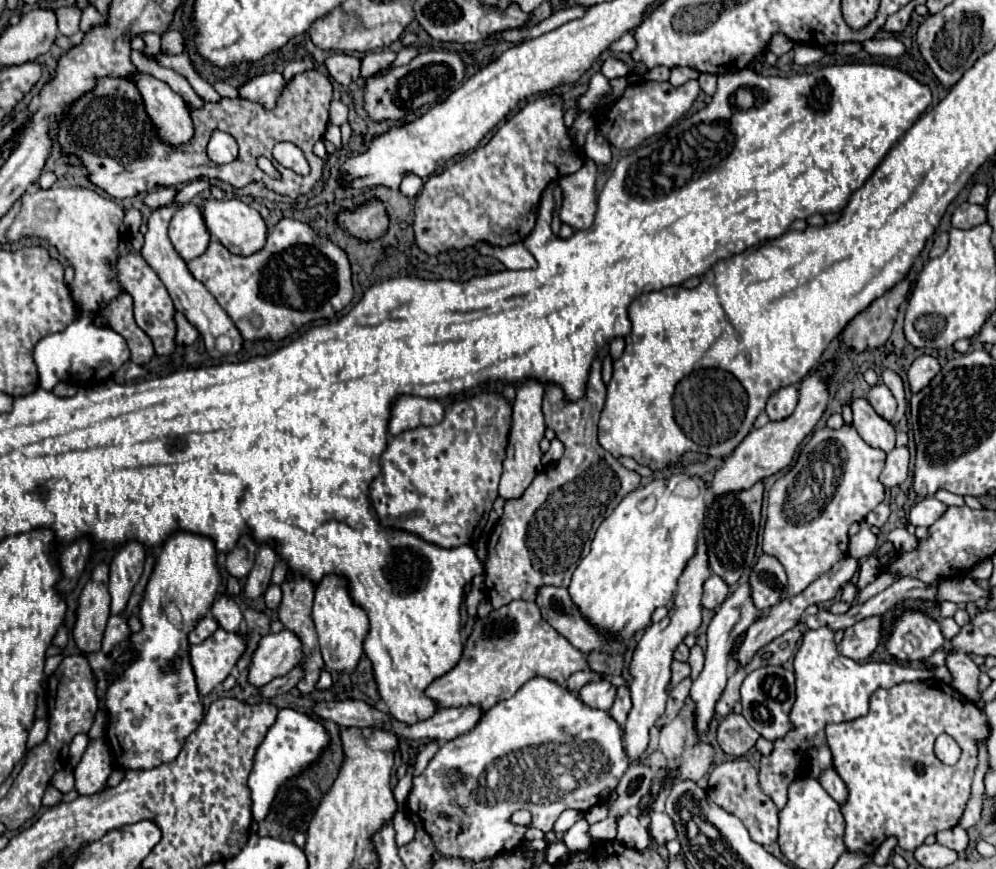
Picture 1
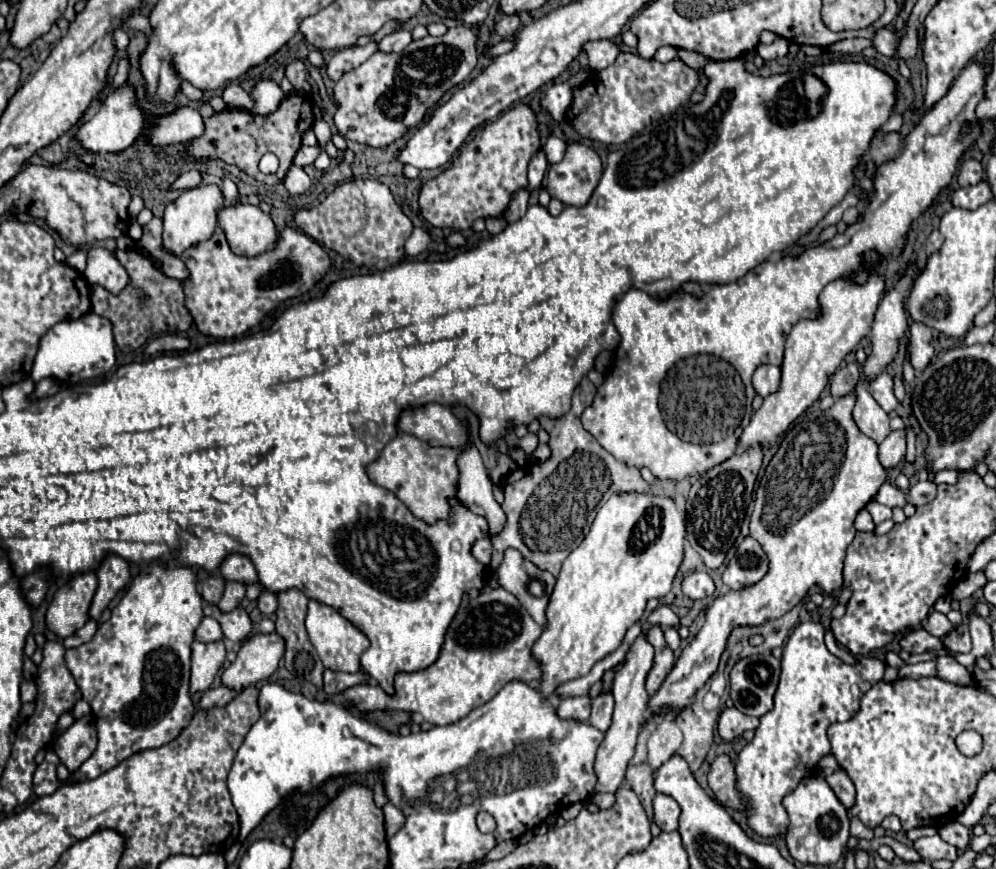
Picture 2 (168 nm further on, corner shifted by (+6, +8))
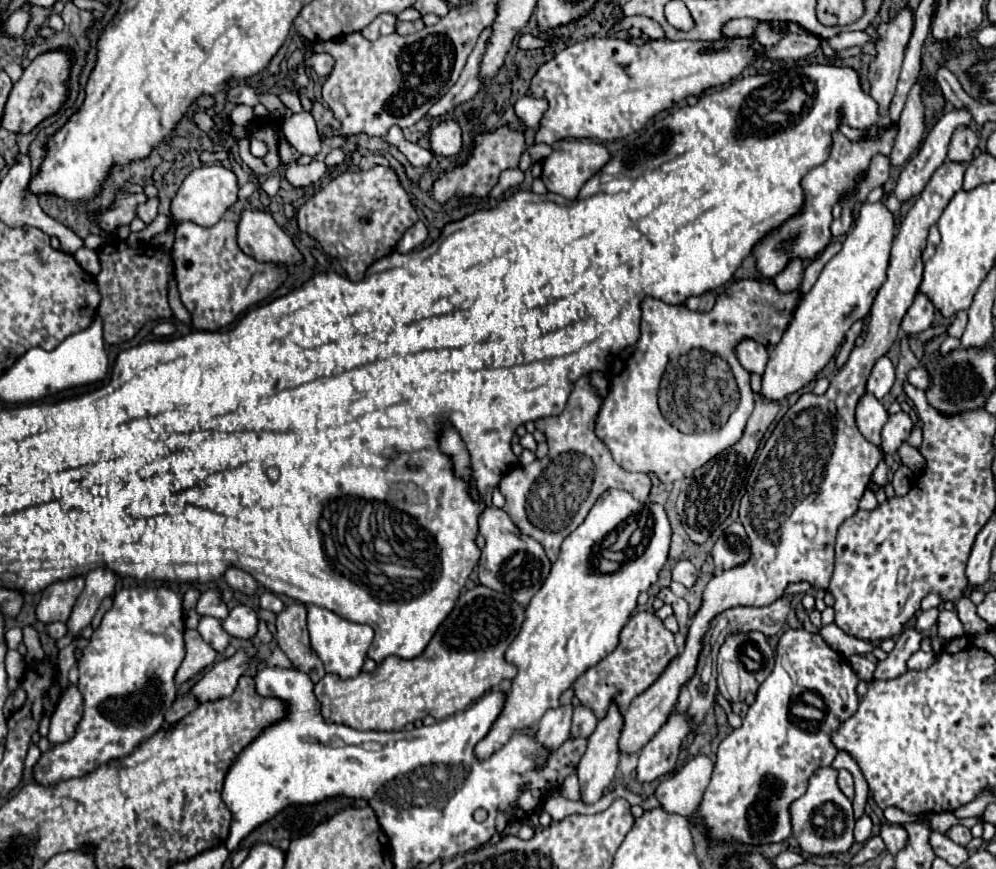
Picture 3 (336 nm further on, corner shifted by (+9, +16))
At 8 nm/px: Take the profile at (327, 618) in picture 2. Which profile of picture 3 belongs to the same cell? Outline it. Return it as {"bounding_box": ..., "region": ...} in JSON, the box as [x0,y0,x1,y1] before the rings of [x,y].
{"bounding_box":[307,606,373,680],"region":[[[307,606],[307,622],[309,622],[309,636],[311,636],[311,648],[321,658],[325,670],[329,674],[337,674],[339,678],[347,680],[361,672],[363,662],[367,658],[367,650],[373,642],[373,628],[367,624],[349,622],[341,616],[337,616],[331,610],[319,608],[319,606]]]}

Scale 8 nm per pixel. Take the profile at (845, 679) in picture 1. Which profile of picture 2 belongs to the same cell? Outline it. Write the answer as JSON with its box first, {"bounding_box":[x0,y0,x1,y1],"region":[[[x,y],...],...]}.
{"bounding_box":[736,622,886,836],"region":[[[802,622],[782,654],[782,674],[774,696],[774,710],[760,718],[754,740],[744,746],[736,758],[738,788],[744,800],[752,806],[746,812],[748,824],[760,836],[784,834],[788,814],[782,798],[790,794],[804,776],[810,776],[822,756],[830,752],[826,728],[832,722],[850,720],[858,708],[860,698],[884,678],[886,662],[878,658],[860,658],[856,664],[846,664],[830,654],[824,646],[824,626],[820,622]]]}

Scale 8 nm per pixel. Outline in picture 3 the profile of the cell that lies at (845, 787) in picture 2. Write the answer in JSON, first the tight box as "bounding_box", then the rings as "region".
{"bounding_box":[839,770,853,800],"region":[[[839,770],[839,788],[849,800],[853,800],[853,776],[847,770]]]}

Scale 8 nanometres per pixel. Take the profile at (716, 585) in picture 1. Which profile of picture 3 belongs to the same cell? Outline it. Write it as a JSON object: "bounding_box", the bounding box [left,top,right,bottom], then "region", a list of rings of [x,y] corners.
{"bounding_box":[673,560,699,588],"region":[[[679,560],[673,568],[673,580],[681,582],[687,588],[691,588],[695,584],[697,576],[699,576],[699,570],[689,560]]]}

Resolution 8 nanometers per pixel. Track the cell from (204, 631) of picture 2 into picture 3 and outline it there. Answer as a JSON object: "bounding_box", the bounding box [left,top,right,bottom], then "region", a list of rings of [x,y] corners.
{"bounding_box":[197,616,229,652],"region":[[[203,616],[199,620],[199,626],[197,626],[197,632],[203,636],[203,640],[207,644],[211,644],[217,652],[223,652],[227,646],[229,646],[229,634],[223,630],[221,622],[217,618],[211,618],[211,616]]]}

